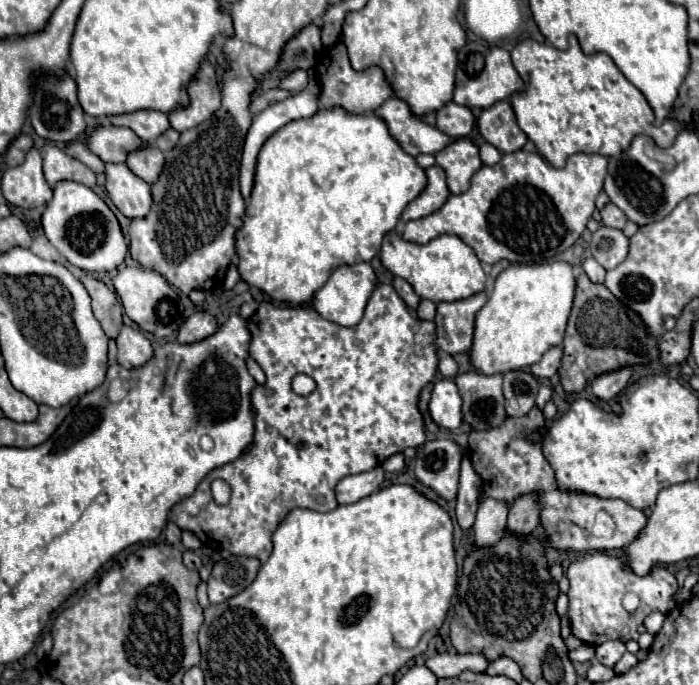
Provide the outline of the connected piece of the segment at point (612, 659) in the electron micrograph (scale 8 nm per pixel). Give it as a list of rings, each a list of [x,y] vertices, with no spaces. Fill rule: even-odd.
[[[608,640],[608,642],[600,644],[600,646],[596,646],[596,660],[602,662],[604,666],[612,668],[622,658],[624,652],[626,652],[624,642],[620,642],[620,640]]]

